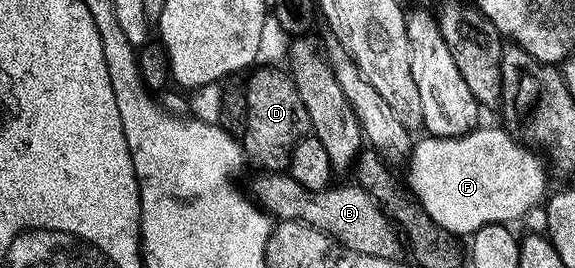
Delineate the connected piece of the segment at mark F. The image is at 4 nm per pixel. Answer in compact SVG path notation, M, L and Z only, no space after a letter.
M476 127L464 137L424 136L424 141L414 142L406 162L407 181L412 189L410 192L417 198L418 205L429 214L433 223L456 235L475 234L487 224L512 223L511 221L517 220L518 217L525 216L539 200L540 204L549 193L548 166L534 148L520 143L514 136L511 138L503 129L483 128Z

